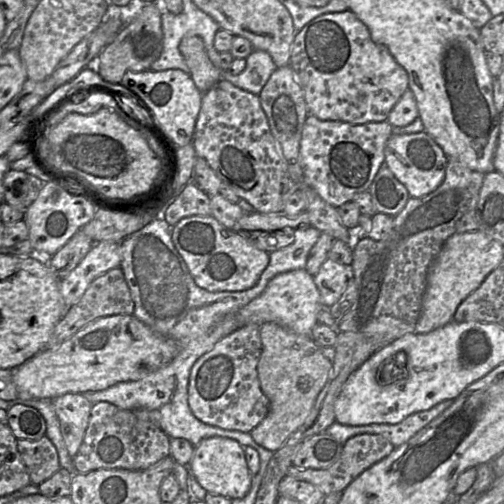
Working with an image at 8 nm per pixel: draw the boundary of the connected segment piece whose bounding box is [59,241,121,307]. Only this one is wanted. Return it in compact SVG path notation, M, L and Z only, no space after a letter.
M102 241L93 244L91 250L81 260L81 262L68 274L60 280L59 290L68 307L76 304L83 296L89 285L100 275L107 271L119 267L121 263L120 243Z

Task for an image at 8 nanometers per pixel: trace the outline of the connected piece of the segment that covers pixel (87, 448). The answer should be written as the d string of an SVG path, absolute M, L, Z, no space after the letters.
M108 402L92 406L89 423L77 454L75 472L89 473L100 469L141 471L170 456L170 437L155 423L139 418Z

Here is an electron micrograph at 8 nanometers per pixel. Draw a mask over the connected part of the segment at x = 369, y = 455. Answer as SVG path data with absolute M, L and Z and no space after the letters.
M359 434L351 437L343 444L339 459L330 467L298 469L292 465L286 475L313 484L324 495L343 492L362 472L387 457L394 449L393 444L381 435Z

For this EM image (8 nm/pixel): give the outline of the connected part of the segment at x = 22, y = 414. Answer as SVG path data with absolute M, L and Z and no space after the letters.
M14 404L7 410L9 427L17 439L36 441L46 435L42 414L25 404Z

